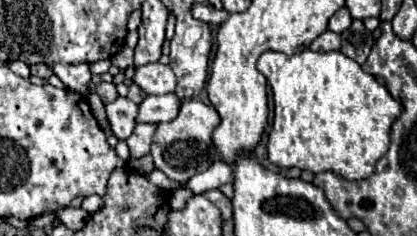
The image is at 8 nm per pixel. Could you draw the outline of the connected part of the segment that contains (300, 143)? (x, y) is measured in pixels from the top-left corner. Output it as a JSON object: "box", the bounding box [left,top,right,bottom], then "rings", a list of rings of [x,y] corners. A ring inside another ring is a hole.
{"box":[258,50,400,180],"rings":[[[304,50],[292,56],[286,56],[282,52],[264,52],[258,60],[258,70],[266,76],[272,92],[274,92],[274,126],[272,132],[268,136],[268,160],[272,164],[276,164],[278,168],[300,168],[300,170],[308,170],[308,172],[334,172],[336,176],[344,178],[344,180],[362,180],[374,174],[374,166],[378,162],[378,158],[382,158],[388,150],[390,144],[390,128],[394,124],[394,120],[400,116],[400,104],[398,100],[394,100],[390,96],[390,92],[368,72],[362,70],[362,66],[358,62],[354,62],[352,58],[344,56],[342,52],[312,52],[312,50]]]}

